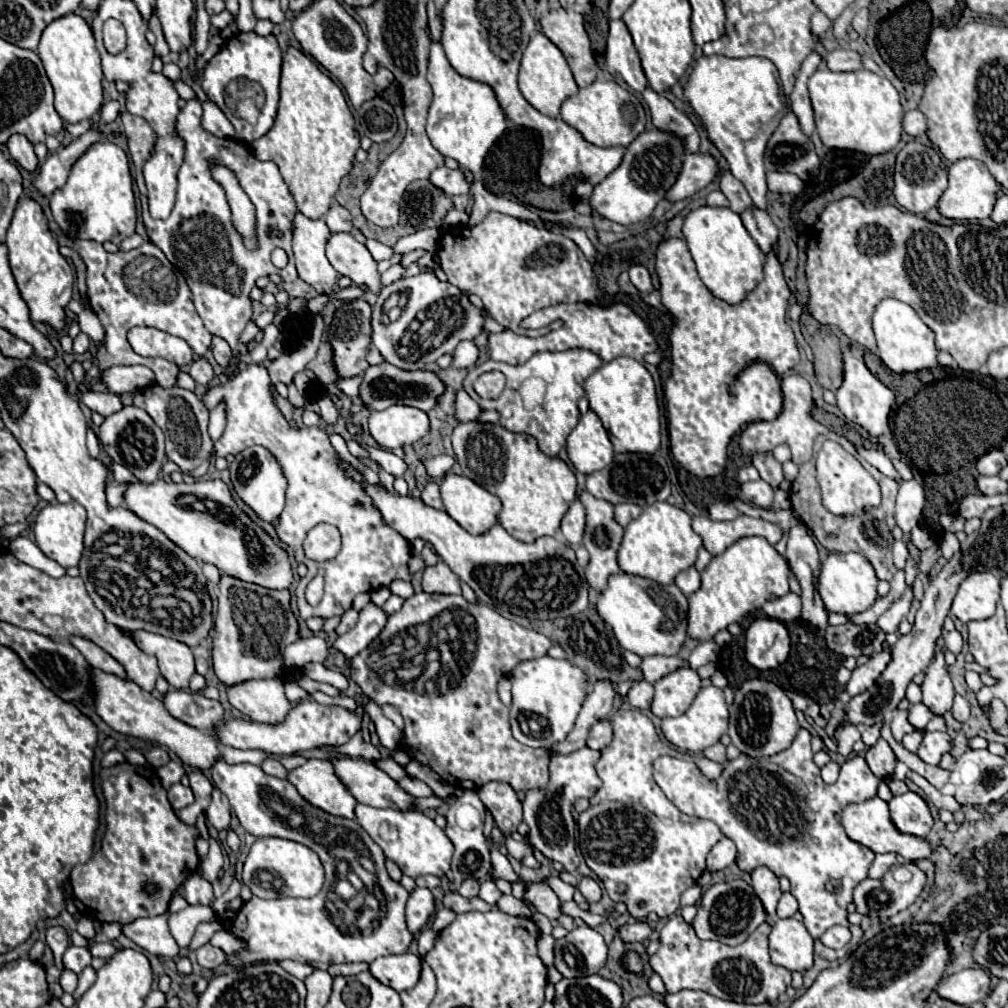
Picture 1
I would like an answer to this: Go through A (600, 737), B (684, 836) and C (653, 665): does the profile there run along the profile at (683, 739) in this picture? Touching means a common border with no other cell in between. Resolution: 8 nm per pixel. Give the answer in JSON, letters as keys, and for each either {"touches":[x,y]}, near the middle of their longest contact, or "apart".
{"A":"apart","B":{"touches":[686,751]},"C":"apart"}

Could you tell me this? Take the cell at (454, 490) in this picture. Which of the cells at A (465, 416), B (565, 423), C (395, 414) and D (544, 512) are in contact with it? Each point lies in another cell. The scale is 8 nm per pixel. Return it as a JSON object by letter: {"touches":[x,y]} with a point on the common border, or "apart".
{"A":"apart","B":"apart","C":"apart","D":{"touches":[486,490]}}

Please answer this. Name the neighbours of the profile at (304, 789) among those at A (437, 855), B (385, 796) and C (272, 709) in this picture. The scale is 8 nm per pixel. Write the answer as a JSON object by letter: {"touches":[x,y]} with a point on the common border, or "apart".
{"A":{"touches":[354,811]},"B":{"touches":[341,782]},"C":"apart"}

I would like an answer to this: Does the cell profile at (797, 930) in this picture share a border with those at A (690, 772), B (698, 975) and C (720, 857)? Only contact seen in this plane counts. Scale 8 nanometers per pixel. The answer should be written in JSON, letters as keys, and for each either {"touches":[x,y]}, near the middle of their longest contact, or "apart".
{"A":{"touches":[810,936]},"B":{"touches":[769,954]},"C":"apart"}

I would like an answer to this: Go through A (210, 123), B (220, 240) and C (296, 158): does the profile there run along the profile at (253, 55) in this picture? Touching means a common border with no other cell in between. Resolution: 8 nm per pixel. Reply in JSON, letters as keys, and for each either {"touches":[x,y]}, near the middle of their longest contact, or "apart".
{"A":{"touches":[225,115]},"B":{"touches":[242,139]},"C":{"touches":[278,101]}}

